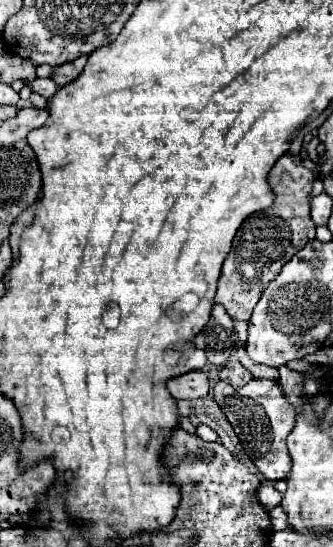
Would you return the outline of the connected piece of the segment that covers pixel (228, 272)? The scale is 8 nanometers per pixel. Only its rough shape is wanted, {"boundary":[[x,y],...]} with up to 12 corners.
{"boundary":[[287,153],[275,201],[243,221],[215,303],[249,321],[263,289],[315,239],[315,173]]}

